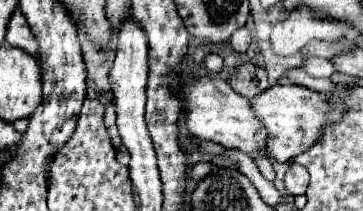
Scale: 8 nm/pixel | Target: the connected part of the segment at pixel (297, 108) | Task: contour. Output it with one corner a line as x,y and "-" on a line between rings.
273,85
263,95
259,95
259,99
253,99
251,105
253,111
257,111
259,121
265,127
269,127
271,135
271,147
267,147
269,157
281,163
291,163
297,155
311,149
323,135
323,129
327,125
339,123
347,113
345,105
337,105
327,95
311,91
301,85

